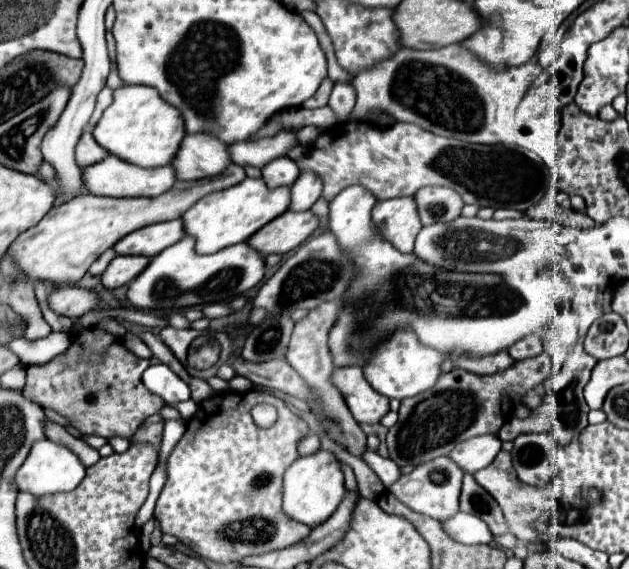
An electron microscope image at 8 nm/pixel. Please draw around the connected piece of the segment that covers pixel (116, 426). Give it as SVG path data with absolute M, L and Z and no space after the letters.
M80 329L74 333L68 351L46 365L28 367L24 395L44 409L68 417L84 435L100 435L106 439L122 437L130 441L142 419L158 413L162 399L142 383L142 373L150 361L136 357L123 345L112 345L116 341L117 338L104 329Z

